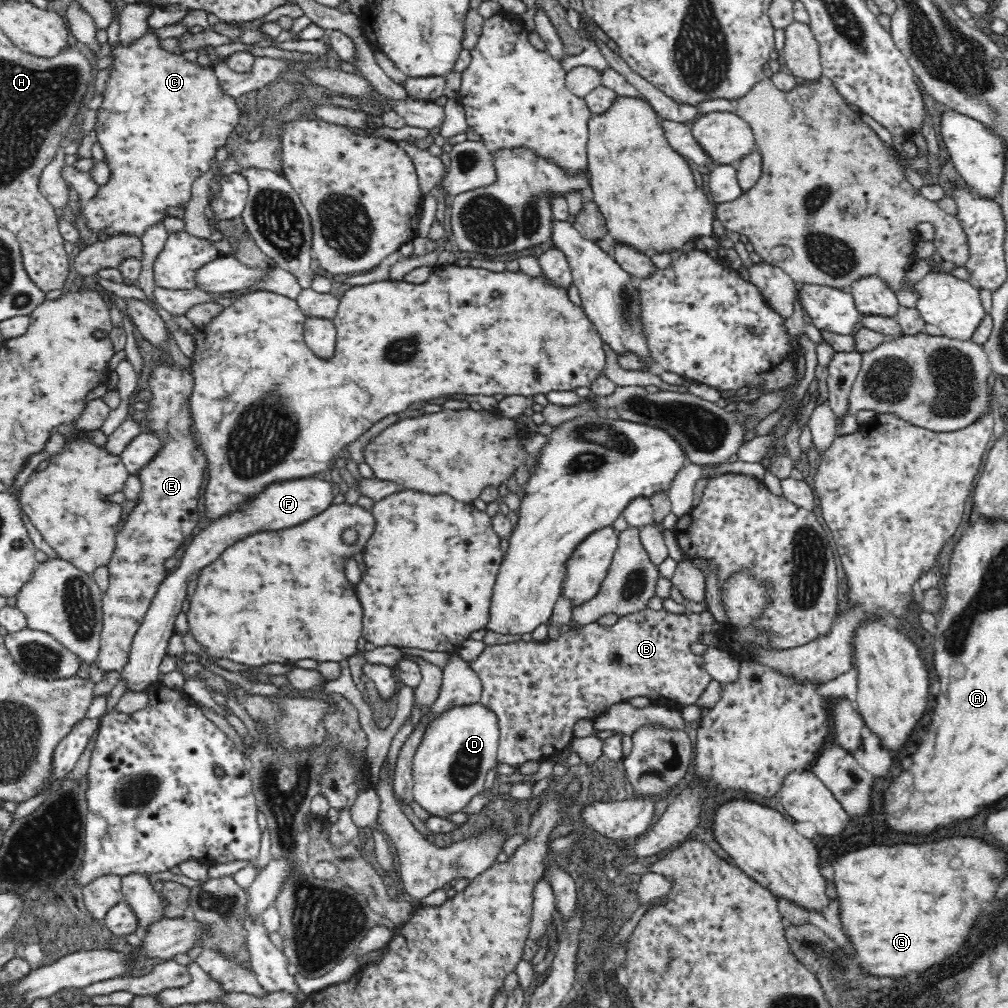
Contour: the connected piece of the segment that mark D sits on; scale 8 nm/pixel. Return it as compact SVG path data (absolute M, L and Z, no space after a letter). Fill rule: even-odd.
M480 703L440 714L440 718L430 724L414 756L416 804L432 818L450 818L462 812L472 798L484 790L487 772L497 764L498 741L498 719Z

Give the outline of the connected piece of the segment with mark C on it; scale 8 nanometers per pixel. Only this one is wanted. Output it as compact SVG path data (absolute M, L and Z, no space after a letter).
M153 31L134 42L130 48L116 46L112 49L114 62L104 101L98 109L95 126L98 141L106 154L105 164L112 169L112 180L102 186L100 196L86 204L84 216L92 230L108 227L108 234L139 234L154 222L167 216L168 206L186 204L191 188L206 171L212 171L214 154L226 144L230 132L238 124L237 105L234 100L222 96L218 89L216 72L212 67L200 67L160 48Z

